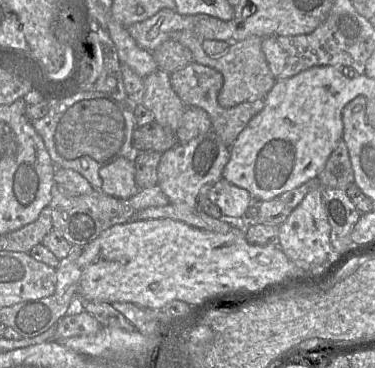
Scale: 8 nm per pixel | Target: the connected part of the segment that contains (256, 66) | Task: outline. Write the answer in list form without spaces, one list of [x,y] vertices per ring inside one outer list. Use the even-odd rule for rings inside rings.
[[[182,30],[170,39],[177,40],[187,47],[192,53],[194,62],[221,72],[224,82],[217,100],[224,108],[231,108],[255,98],[265,97],[276,82],[262,51],[262,37],[250,36],[242,41],[229,43],[228,49],[220,56],[207,55],[202,47],[202,39],[191,31]]]

